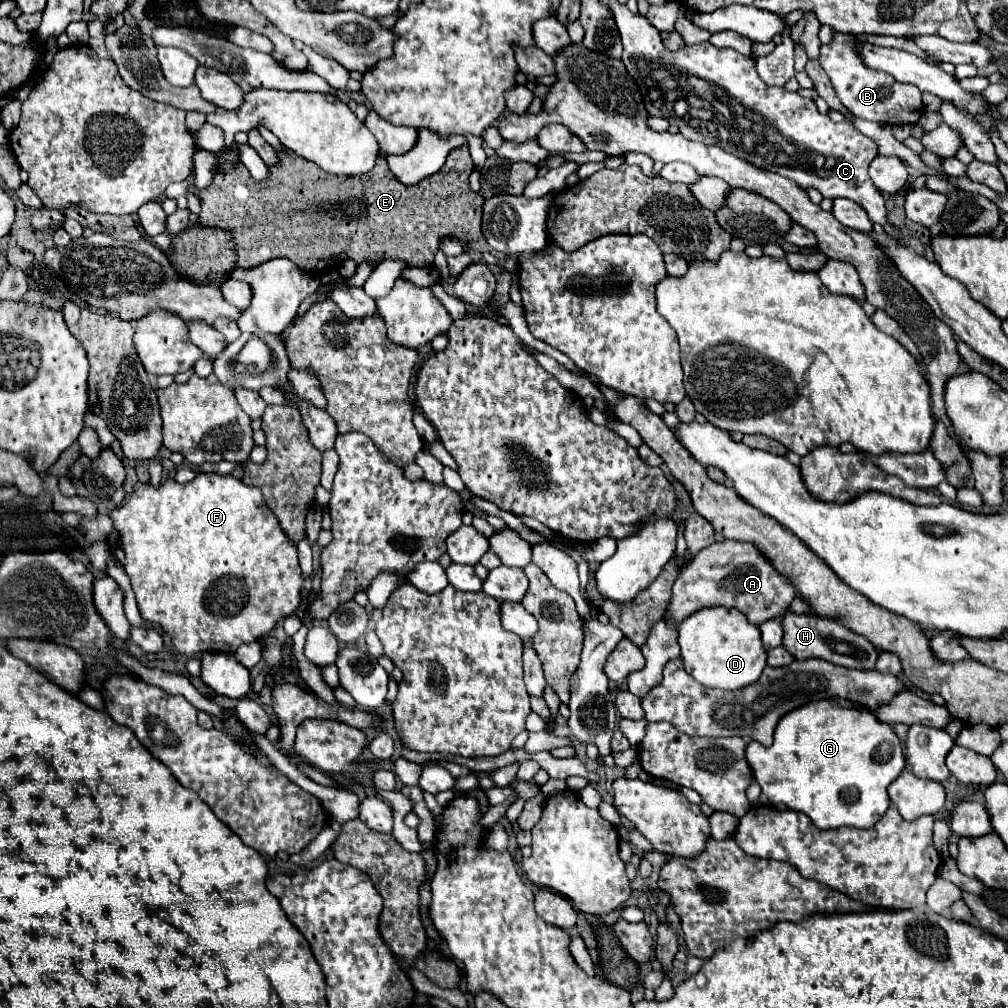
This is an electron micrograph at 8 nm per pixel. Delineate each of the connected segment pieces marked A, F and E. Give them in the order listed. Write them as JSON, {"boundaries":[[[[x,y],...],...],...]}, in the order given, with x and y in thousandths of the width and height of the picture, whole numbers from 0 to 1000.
{"boundaries":[[[[718,535],[714,539],[698,543],[681,559],[681,563],[677,563],[673,574],[667,580],[667,594],[661,602],[659,612],[665,618],[675,618],[694,604],[714,600],[732,604],[748,620],[776,612],[790,592],[790,586],[766,561],[762,561],[762,555],[752,549],[754,547],[748,545],[748,539],[740,537]]],[[[196,469],[190,477],[185,477],[185,479],[177,479],[175,475],[167,473],[163,479],[159,479],[159,483],[153,483],[149,479],[137,481],[131,487],[131,491],[125,495],[125,499],[121,499],[119,503],[113,503],[109,507],[109,515],[113,519],[113,529],[107,533],[107,539],[109,539],[109,545],[111,543],[119,545],[119,559],[121,559],[125,570],[129,572],[131,586],[135,590],[141,614],[159,618],[163,622],[163,626],[171,632],[171,638],[175,640],[175,644],[187,652],[190,652],[194,648],[202,648],[202,646],[232,648],[238,640],[250,638],[250,636],[266,630],[278,614],[292,608],[292,604],[298,598],[298,586],[306,580],[306,576],[302,576],[300,568],[298,568],[294,541],[286,539],[286,533],[282,533],[282,527],[278,525],[274,511],[270,511],[270,507],[262,499],[260,487],[238,479],[238,475],[232,475],[230,471]]],[[[454,146],[444,154],[444,162],[429,174],[415,182],[413,186],[401,186],[393,182],[389,170],[385,170],[383,156],[375,154],[373,164],[367,172],[355,176],[331,176],[323,170],[317,170],[310,160],[302,160],[288,150],[276,152],[276,162],[268,164],[268,174],[262,180],[252,180],[248,170],[240,162],[218,160],[210,184],[202,189],[196,189],[200,199],[200,209],[196,223],[216,225],[230,231],[234,245],[234,265],[250,267],[272,255],[286,255],[296,265],[306,271],[319,273],[323,265],[333,265],[341,257],[349,257],[353,263],[367,259],[377,261],[381,257],[401,259],[405,265],[429,265],[435,243],[440,235],[450,235],[454,239],[472,239],[478,235],[476,217],[478,217],[478,191],[472,191],[464,184],[464,176],[470,170],[470,162],[464,146]]]]}

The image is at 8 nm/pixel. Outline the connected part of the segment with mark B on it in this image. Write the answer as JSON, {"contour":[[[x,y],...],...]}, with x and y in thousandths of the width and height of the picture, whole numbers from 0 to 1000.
{"contour":[[[827,33],[825,41],[813,47],[813,59],[812,59],[815,68],[825,78],[825,84],[835,104],[851,118],[875,124],[911,122],[917,112],[913,88],[899,82],[891,82],[889,78],[885,78],[885,74],[877,74],[877,70],[861,70],[861,66],[853,63],[853,57],[847,53],[847,49],[839,45],[839,39],[845,37],[839,33]]]}

